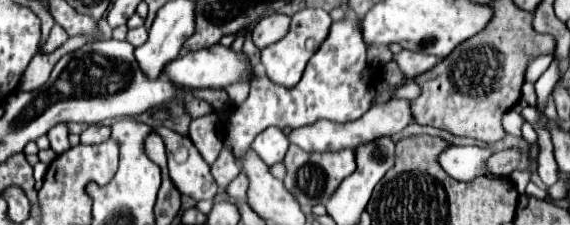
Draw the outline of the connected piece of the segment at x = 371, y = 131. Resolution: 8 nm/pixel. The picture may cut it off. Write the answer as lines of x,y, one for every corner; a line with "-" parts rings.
391,99
383,105
375,105
371,107
361,119
351,121
351,123
333,123
333,121
317,121
311,127
301,127
301,129
293,129
287,139
289,143
305,149
305,151
341,151
351,147
353,151
367,143
367,141
375,141
379,137
393,137
397,133
401,133
409,123
413,121
411,115
411,101
409,99

